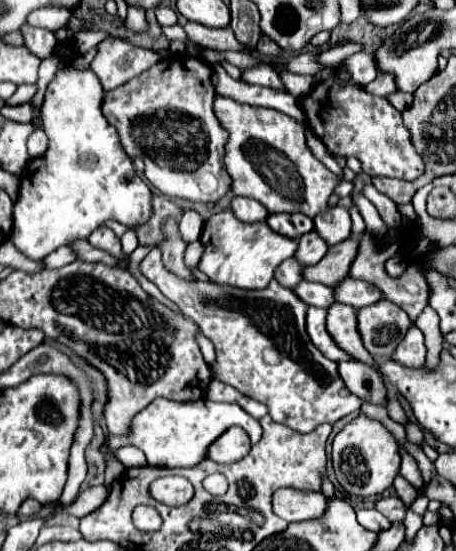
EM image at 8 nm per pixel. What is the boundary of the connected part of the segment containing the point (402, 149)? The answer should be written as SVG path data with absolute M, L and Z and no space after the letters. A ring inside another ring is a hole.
M334 68L334 74L330 78L316 82L314 88L310 90L310 94L298 100L298 106L302 108L302 112L306 116L306 126L322 140L322 144L328 148L328 152L332 156L358 158L362 164L362 170L372 178L386 176L386 178L398 178L398 180L416 180L418 176L422 176L424 160L416 152L416 148L410 140L410 130L404 126L402 114L386 98L372 96L362 86L354 84L346 70Z

